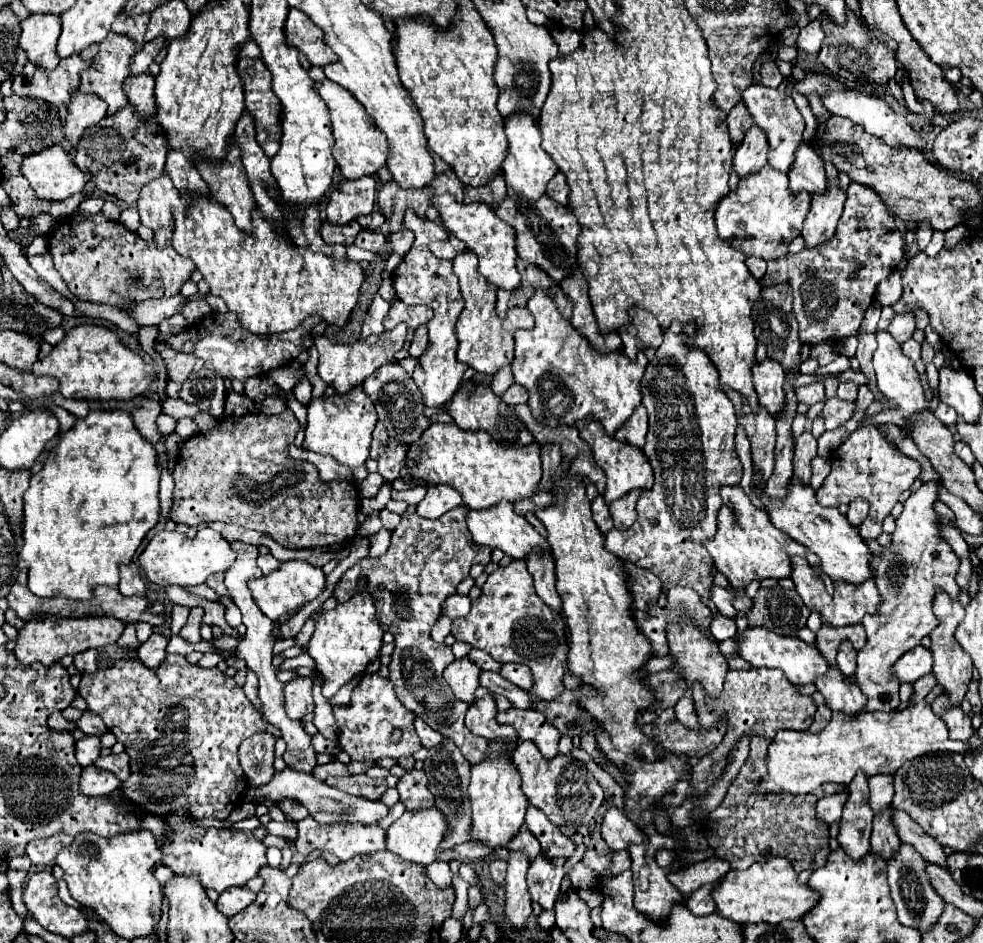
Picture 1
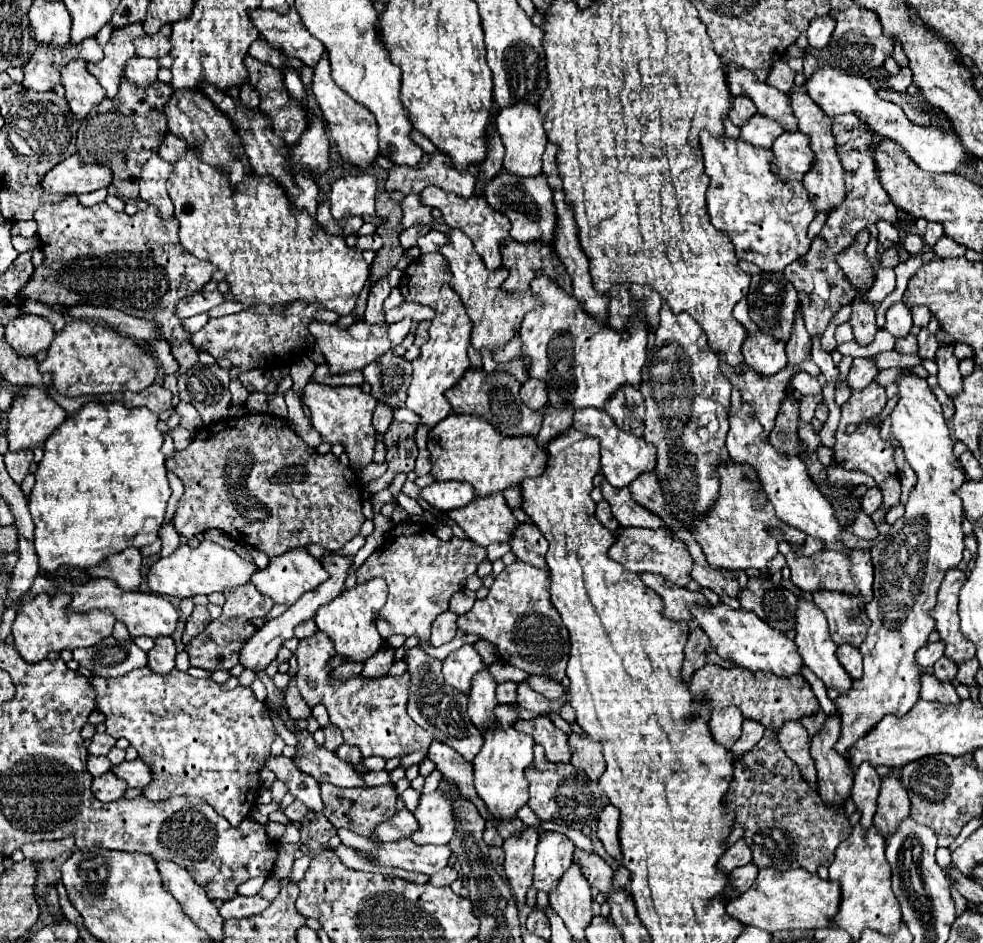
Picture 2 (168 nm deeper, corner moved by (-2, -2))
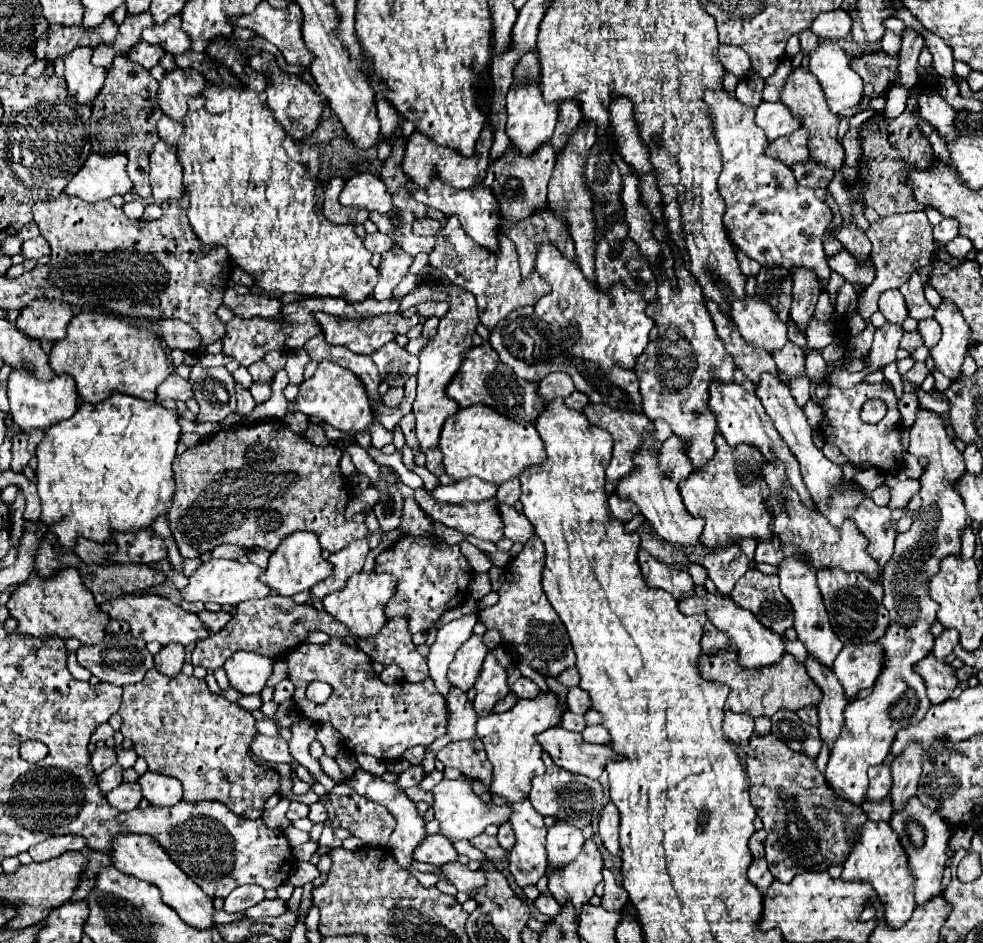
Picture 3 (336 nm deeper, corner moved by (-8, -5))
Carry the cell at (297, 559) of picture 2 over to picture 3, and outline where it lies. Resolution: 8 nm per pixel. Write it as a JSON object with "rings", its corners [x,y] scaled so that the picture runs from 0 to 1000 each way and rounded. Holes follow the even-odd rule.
{"rings":[[[299,564],[299,566],[295,566],[295,571],[291,571],[283,579],[281,585],[277,585],[275,598],[273,598],[271,607],[264,611],[264,615],[285,632],[299,632],[303,628],[313,628],[319,619],[334,613],[336,607],[338,607],[338,600],[336,600],[336,596],[332,596],[326,590],[326,579],[323,579],[321,566]]]}

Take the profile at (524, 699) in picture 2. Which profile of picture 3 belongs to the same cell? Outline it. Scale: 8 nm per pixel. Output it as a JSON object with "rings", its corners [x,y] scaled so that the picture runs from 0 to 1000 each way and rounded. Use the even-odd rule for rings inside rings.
{"rings":[[[529,717],[529,719],[523,723],[521,734],[523,734],[527,740],[543,740],[543,738],[547,736],[547,730],[545,730],[545,725],[543,725],[539,719]]]}

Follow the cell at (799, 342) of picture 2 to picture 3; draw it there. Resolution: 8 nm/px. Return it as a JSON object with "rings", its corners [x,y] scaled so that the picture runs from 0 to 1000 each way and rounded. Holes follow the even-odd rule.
{"rings":[[[812,284],[812,286],[806,286],[804,291],[808,295],[808,308],[806,308],[808,318],[806,318],[804,335],[806,335],[812,352],[820,354],[822,341],[828,333],[828,324],[834,314],[834,305],[830,299],[830,291],[826,286]]]}

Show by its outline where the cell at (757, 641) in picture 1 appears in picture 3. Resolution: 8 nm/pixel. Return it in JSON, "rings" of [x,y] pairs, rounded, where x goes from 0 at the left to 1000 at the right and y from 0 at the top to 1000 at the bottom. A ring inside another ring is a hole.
{"rings":[[[718,630],[716,634],[704,632],[704,634],[698,634],[698,636],[690,638],[690,645],[692,645],[694,651],[698,651],[698,653],[716,649],[716,651],[720,653],[720,657],[722,657],[730,668],[734,668],[734,670],[743,677],[743,683],[745,683],[745,687],[749,689],[749,694],[751,694],[751,704],[753,704],[755,708],[785,706],[785,704],[791,704],[791,702],[796,700],[796,696],[800,696],[798,677],[796,677],[793,672],[785,670],[783,666],[775,664],[763,647],[753,645],[753,643],[747,641],[741,632],[737,632],[737,634],[726,632],[726,630]]]}

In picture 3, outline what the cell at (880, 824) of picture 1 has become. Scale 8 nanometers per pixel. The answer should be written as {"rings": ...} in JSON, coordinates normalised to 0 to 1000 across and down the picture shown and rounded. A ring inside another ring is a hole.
{"rings":[[[924,791],[914,804],[907,806],[905,817],[907,817],[905,848],[909,861],[914,861],[922,855],[922,850],[928,844],[932,844],[934,825],[938,819],[938,795],[934,795],[934,791]]]}

